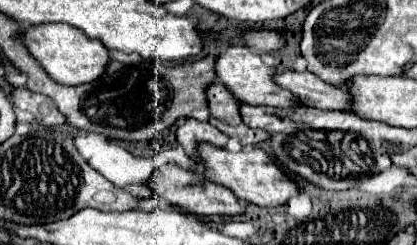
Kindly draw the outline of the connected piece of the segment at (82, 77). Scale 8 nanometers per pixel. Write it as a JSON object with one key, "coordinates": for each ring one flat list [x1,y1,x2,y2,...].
{"coordinates":[[61,23,37,25,33,29,27,29,21,41,29,49,29,53,43,65,43,69,51,75,51,79,55,79,61,85,93,83,105,73,111,61,109,49,99,39,91,39,83,31,71,25,61,25]]}

